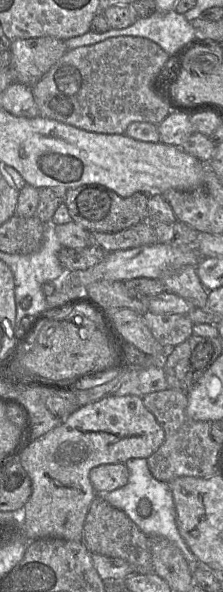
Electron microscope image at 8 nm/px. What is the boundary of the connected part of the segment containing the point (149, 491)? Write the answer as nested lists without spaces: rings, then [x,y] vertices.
[[[132,458],[127,460],[125,465],[129,471],[127,484],[111,492],[96,494],[96,496],[101,496],[113,507],[123,511],[148,538],[166,538],[173,542],[191,567],[204,564],[193,554],[178,530],[176,509],[169,483],[158,481],[153,477],[148,468],[147,459]]]

